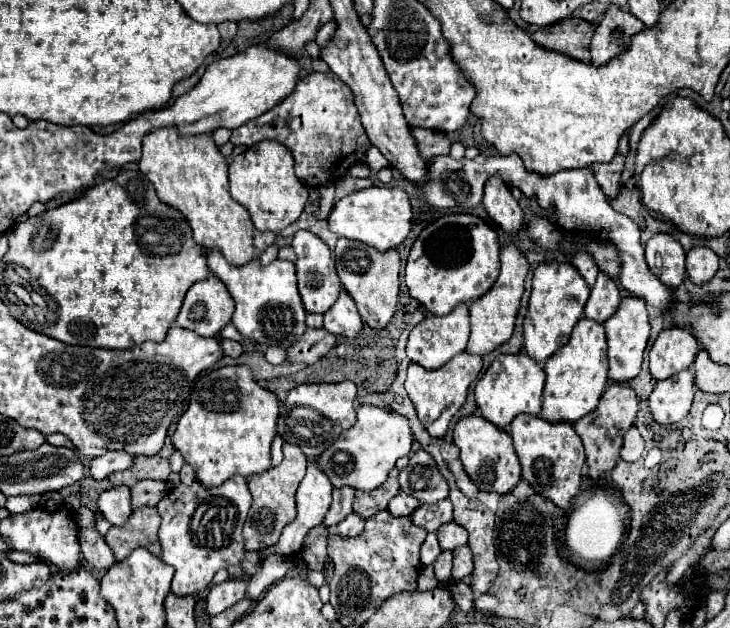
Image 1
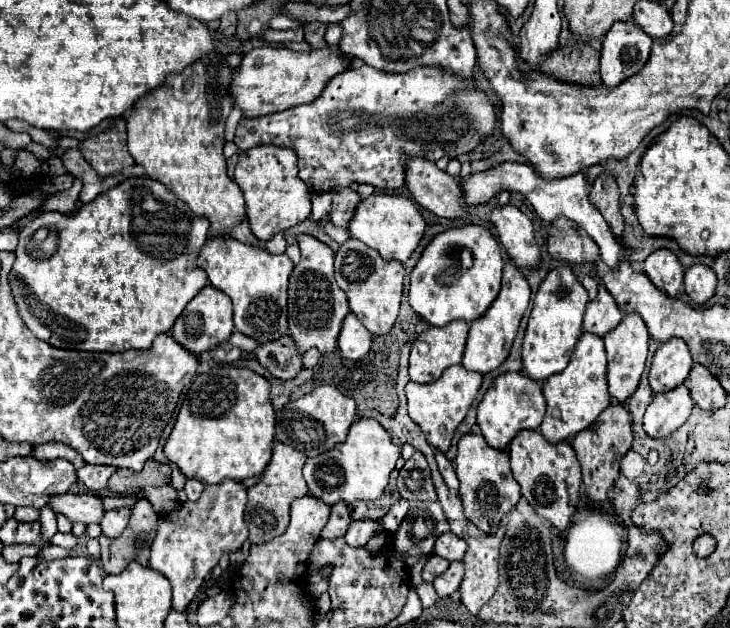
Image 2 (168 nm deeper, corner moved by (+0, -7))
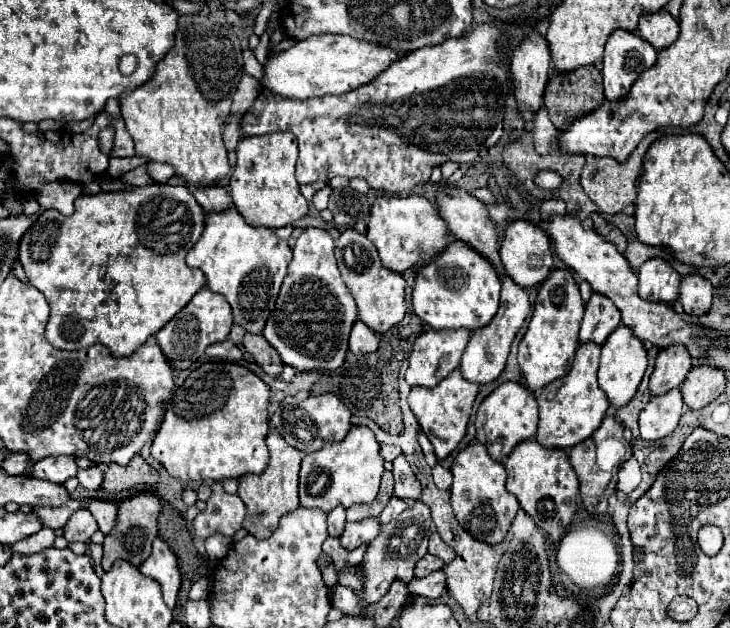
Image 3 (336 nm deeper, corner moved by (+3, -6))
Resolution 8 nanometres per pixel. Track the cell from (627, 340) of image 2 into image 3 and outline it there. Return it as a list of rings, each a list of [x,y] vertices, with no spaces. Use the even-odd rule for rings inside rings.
[[[617,326],[617,330],[609,336],[609,340],[601,346],[601,362],[599,362],[599,386],[607,394],[613,406],[625,406],[637,392],[641,378],[647,370],[647,350],[643,340],[633,334],[629,326]]]

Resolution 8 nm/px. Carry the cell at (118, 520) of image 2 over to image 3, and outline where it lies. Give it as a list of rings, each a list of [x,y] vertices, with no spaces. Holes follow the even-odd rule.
[[[91,500],[89,506],[91,514],[95,516],[97,524],[99,524],[99,530],[103,534],[109,534],[115,524],[117,524],[117,504],[115,502],[107,502],[107,500]]]

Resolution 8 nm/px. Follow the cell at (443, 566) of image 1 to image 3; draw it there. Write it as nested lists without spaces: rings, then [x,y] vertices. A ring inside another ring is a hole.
[[[427,554],[425,558],[421,558],[421,560],[417,562],[417,566],[415,566],[415,576],[417,576],[417,578],[423,578],[423,576],[435,572],[435,570],[441,570],[441,568],[443,568],[443,560],[437,558],[437,556],[433,556],[433,554]]]

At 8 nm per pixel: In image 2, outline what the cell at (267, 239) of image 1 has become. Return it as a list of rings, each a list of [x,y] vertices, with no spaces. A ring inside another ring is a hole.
[[[242,219],[242,223],[238,223],[238,227],[232,231],[234,235],[234,239],[238,239],[238,241],[242,241],[242,243],[258,243],[258,239],[252,235],[252,231],[250,231],[250,227],[248,227],[248,221],[246,219]]]

